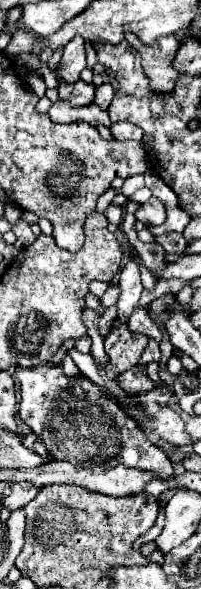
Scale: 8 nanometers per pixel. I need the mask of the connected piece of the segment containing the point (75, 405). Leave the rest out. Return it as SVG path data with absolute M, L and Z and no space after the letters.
M39 366L39 368L17 368L17 378L21 382L21 406L19 406L19 416L21 420L43 440L47 446L49 454L57 460L67 460L73 466L83 466L83 468L115 468L115 466L125 466L125 468L139 468L139 470L149 470L155 478L171 478L173 476L173 464L167 455L152 444L143 432L139 432L137 424L131 422L131 416L127 416L119 404L115 404L111 398L107 398L93 382L87 378L67 378L61 370L61 366Z

